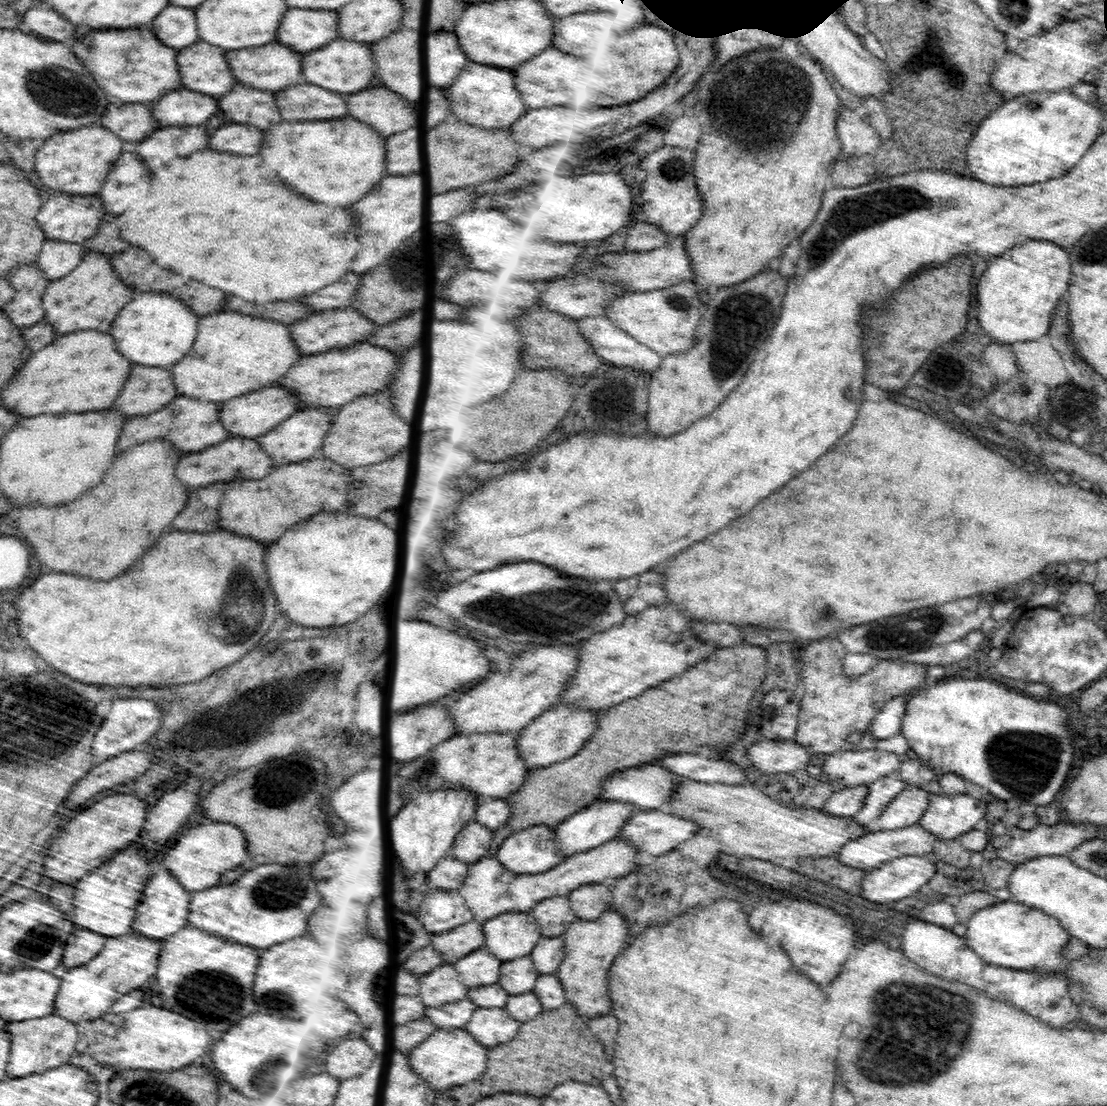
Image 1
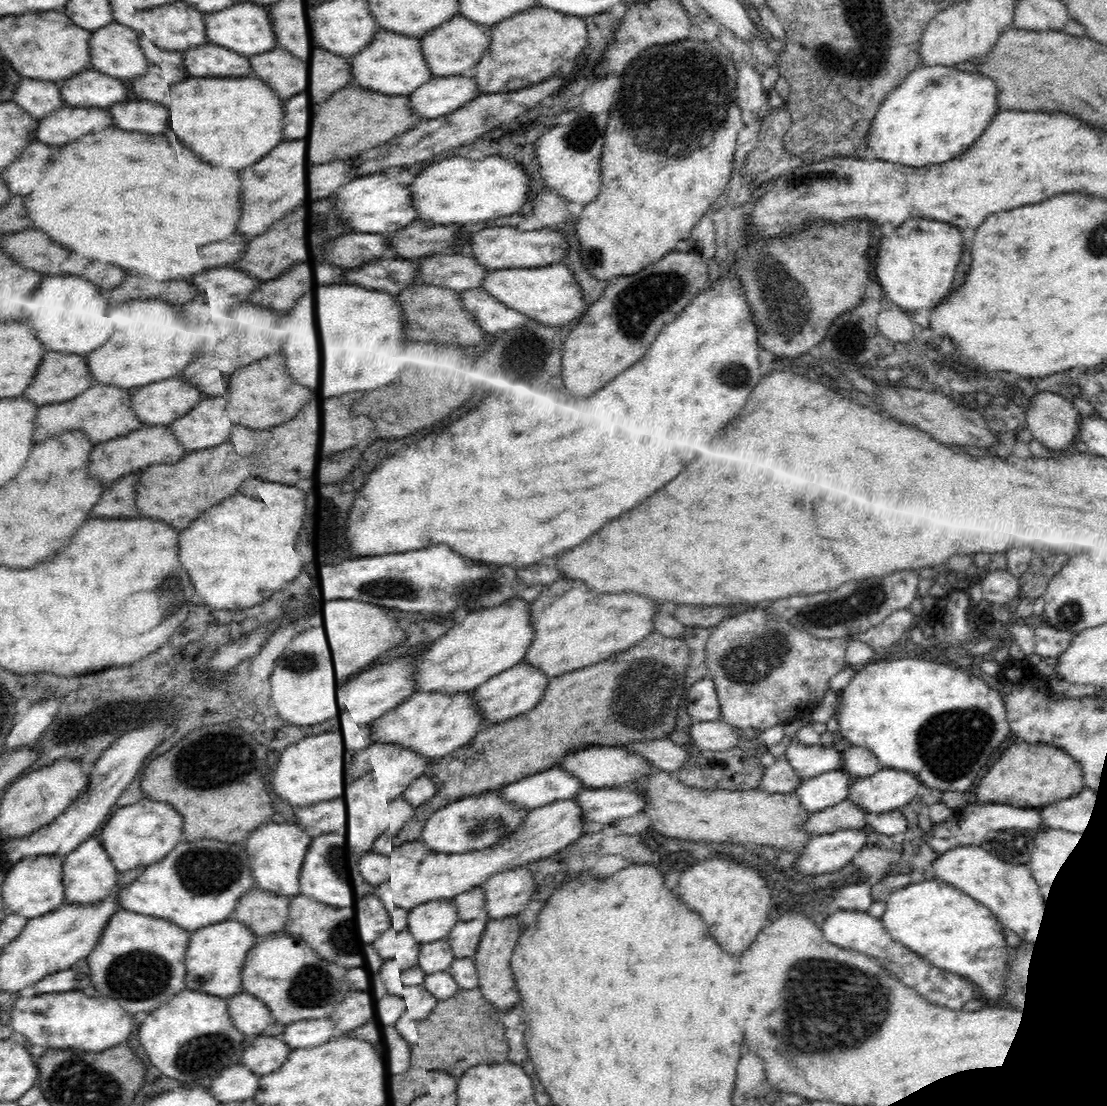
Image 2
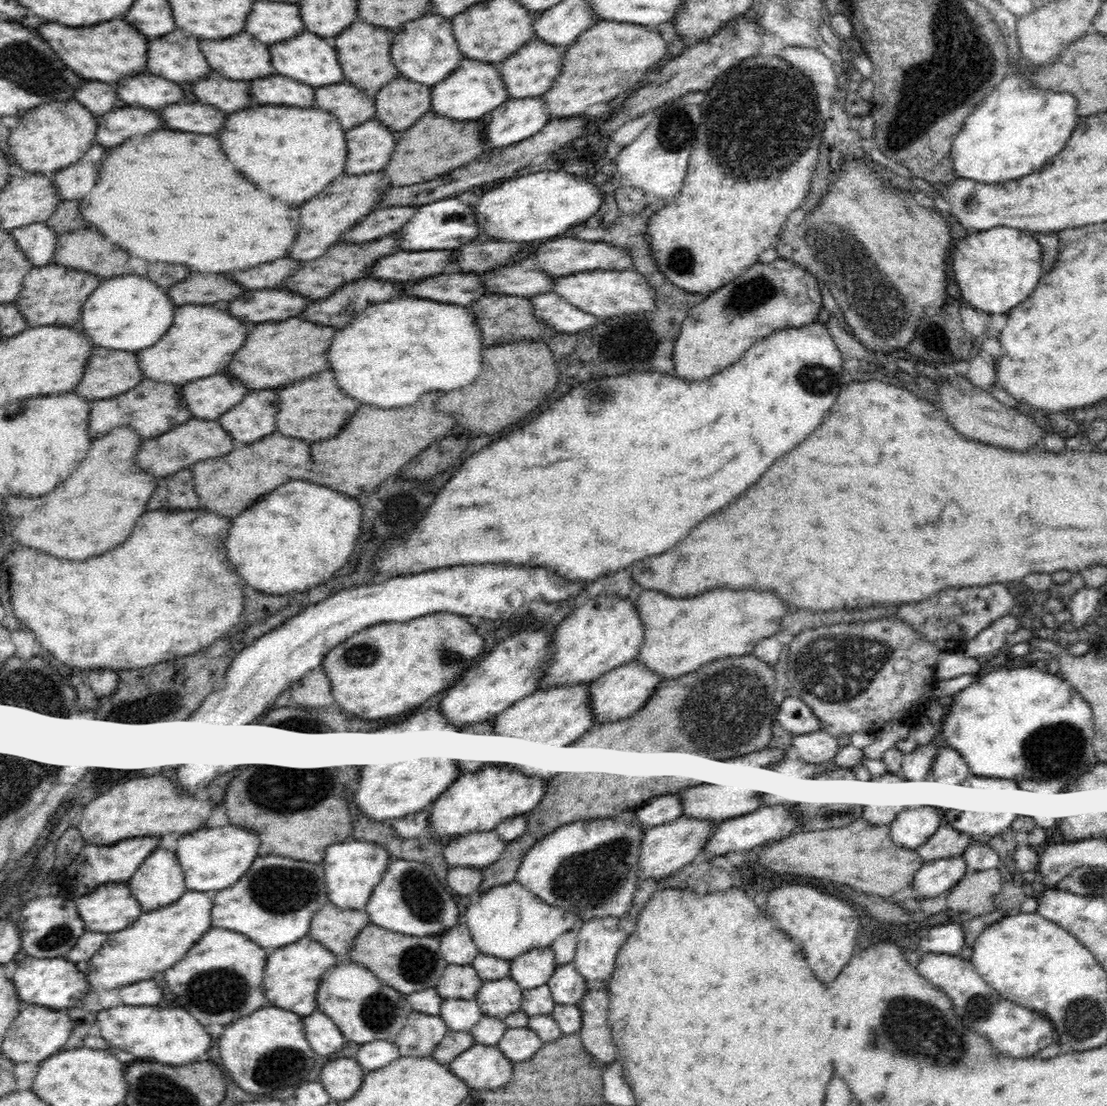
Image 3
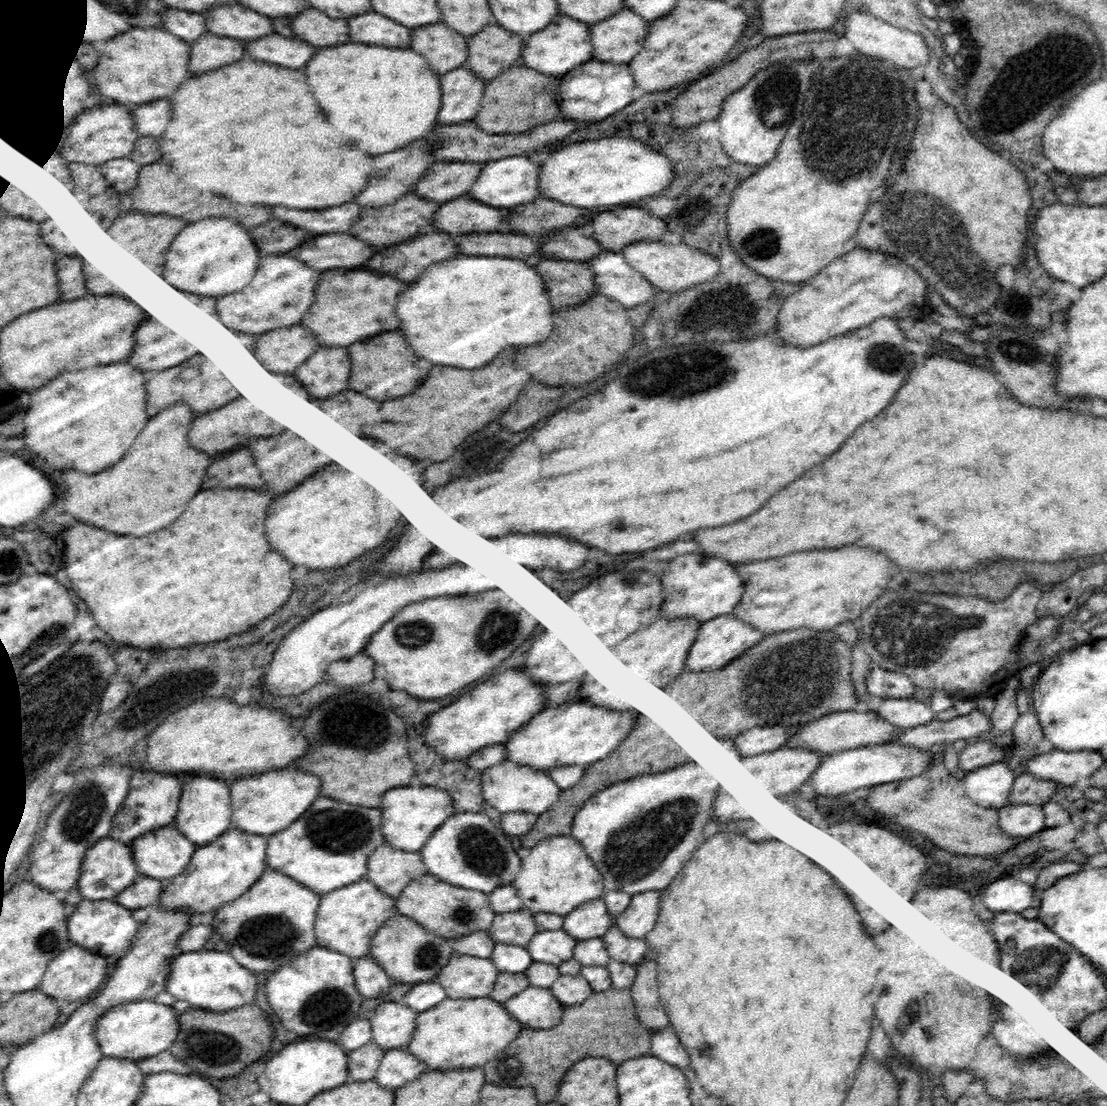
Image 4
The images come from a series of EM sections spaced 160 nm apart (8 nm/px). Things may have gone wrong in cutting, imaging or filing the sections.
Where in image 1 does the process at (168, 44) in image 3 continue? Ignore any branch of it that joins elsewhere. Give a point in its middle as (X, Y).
(203, 68)

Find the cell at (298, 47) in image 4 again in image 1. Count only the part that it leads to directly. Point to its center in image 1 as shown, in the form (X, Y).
(241, 139)

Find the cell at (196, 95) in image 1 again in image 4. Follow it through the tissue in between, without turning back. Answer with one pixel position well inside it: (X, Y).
(233, 22)

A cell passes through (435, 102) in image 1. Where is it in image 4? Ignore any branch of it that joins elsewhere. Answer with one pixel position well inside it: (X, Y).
(494, 50)

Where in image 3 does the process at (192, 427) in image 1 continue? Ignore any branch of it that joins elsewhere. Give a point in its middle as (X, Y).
(153, 408)

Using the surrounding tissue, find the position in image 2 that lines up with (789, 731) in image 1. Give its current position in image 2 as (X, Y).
(706, 713)

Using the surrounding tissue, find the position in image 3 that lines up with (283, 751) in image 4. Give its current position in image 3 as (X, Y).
(231, 810)

